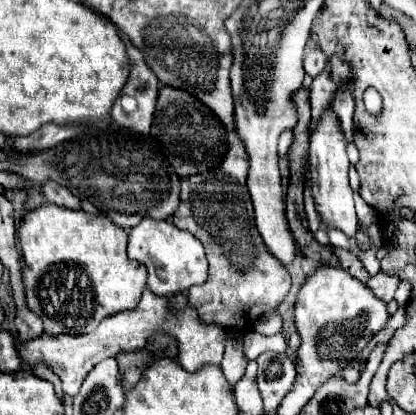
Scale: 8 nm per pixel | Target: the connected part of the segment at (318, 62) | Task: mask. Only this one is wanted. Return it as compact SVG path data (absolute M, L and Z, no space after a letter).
M313 48L313 50L305 56L305 72L307 72L311 78L315 78L317 74L321 74L321 72L325 70L325 66L327 66L327 56L325 56L321 50Z

